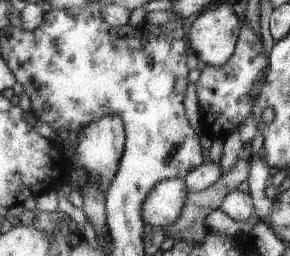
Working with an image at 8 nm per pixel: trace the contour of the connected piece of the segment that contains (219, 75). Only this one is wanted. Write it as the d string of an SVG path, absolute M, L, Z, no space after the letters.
M243 20L242 28L239 28L238 45L235 53L223 66L200 66L199 78L195 82L197 92L197 105L199 106L199 116L201 120L201 132L213 140L224 141L227 136L231 136L231 132L239 132L240 125L250 116L252 108L251 90L255 82L259 80L259 76L263 74L263 70L268 68L269 60L267 52L263 52L260 35L253 32L253 28Z

